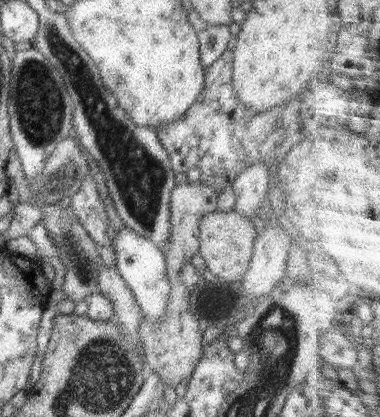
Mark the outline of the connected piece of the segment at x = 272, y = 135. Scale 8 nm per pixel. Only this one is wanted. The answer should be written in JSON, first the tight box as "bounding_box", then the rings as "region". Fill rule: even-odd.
{"bounding_box":[155,49,303,193],"region":[[[225,49],[212,65],[204,66],[204,76],[203,90],[185,114],[176,121],[167,123],[167,126],[155,129],[161,145],[167,150],[174,173],[182,178],[191,168],[197,167],[201,171],[199,184],[212,187],[220,193],[232,186],[243,170],[257,162],[267,165],[271,174],[280,171],[289,150],[302,140],[303,125],[297,122],[297,114],[293,114],[294,105],[273,106],[260,113],[249,110],[233,88],[233,53],[229,49]]]}

